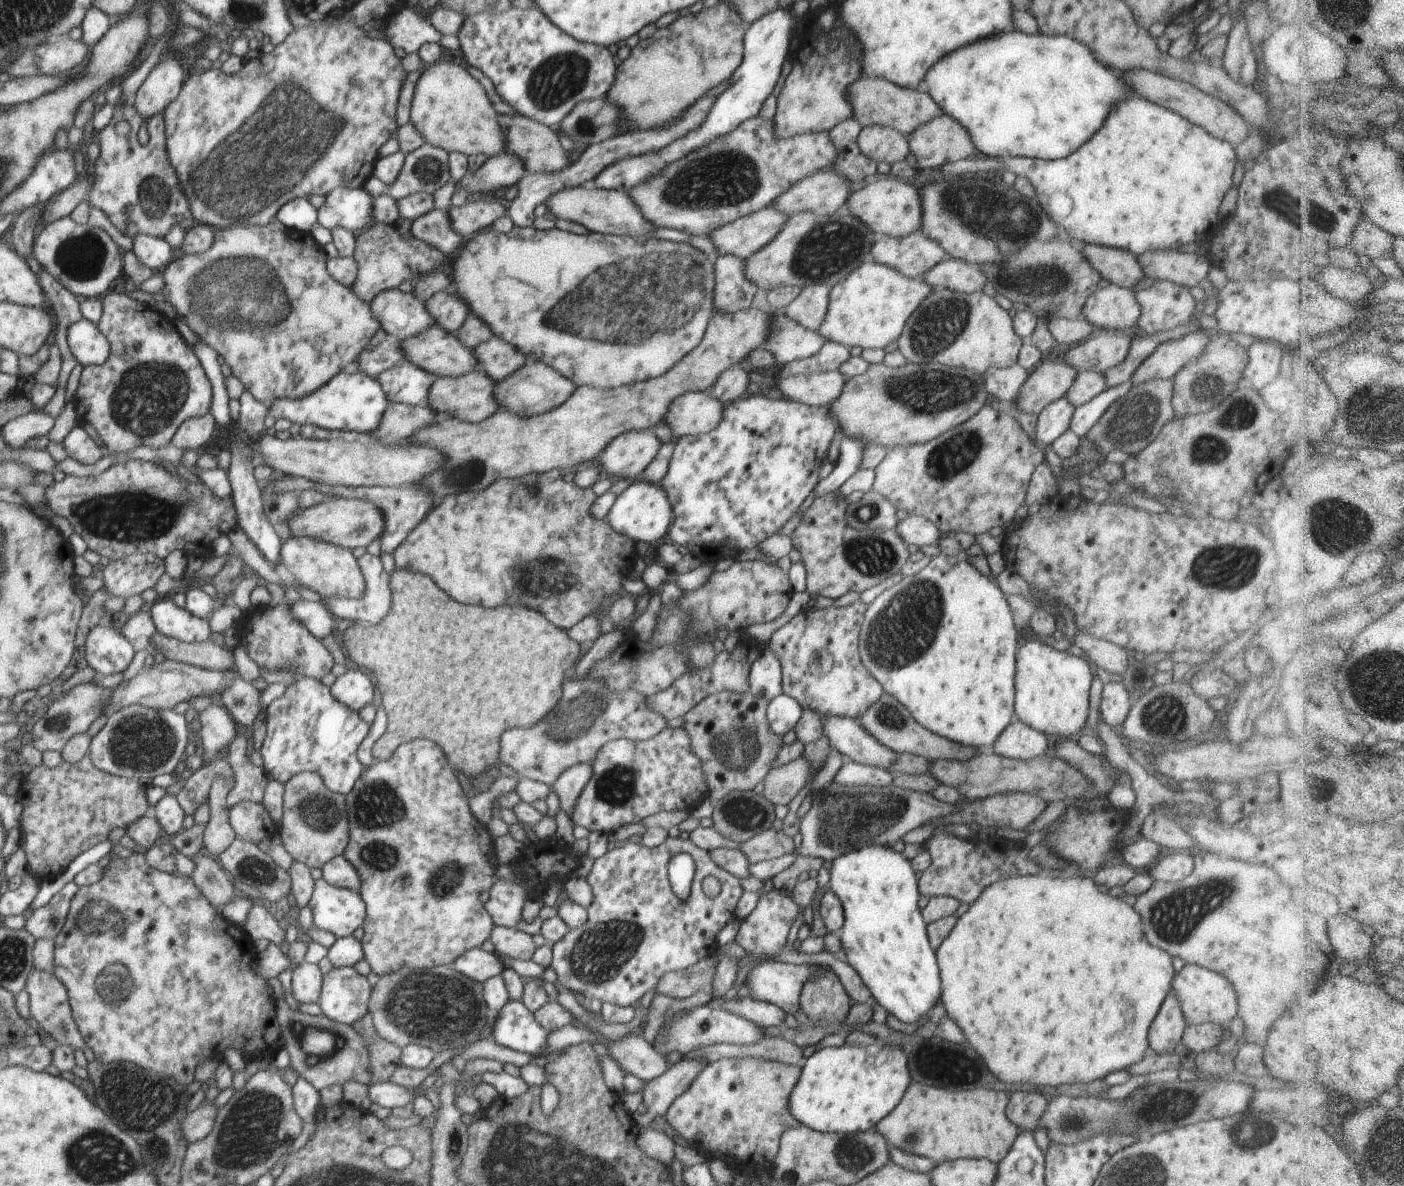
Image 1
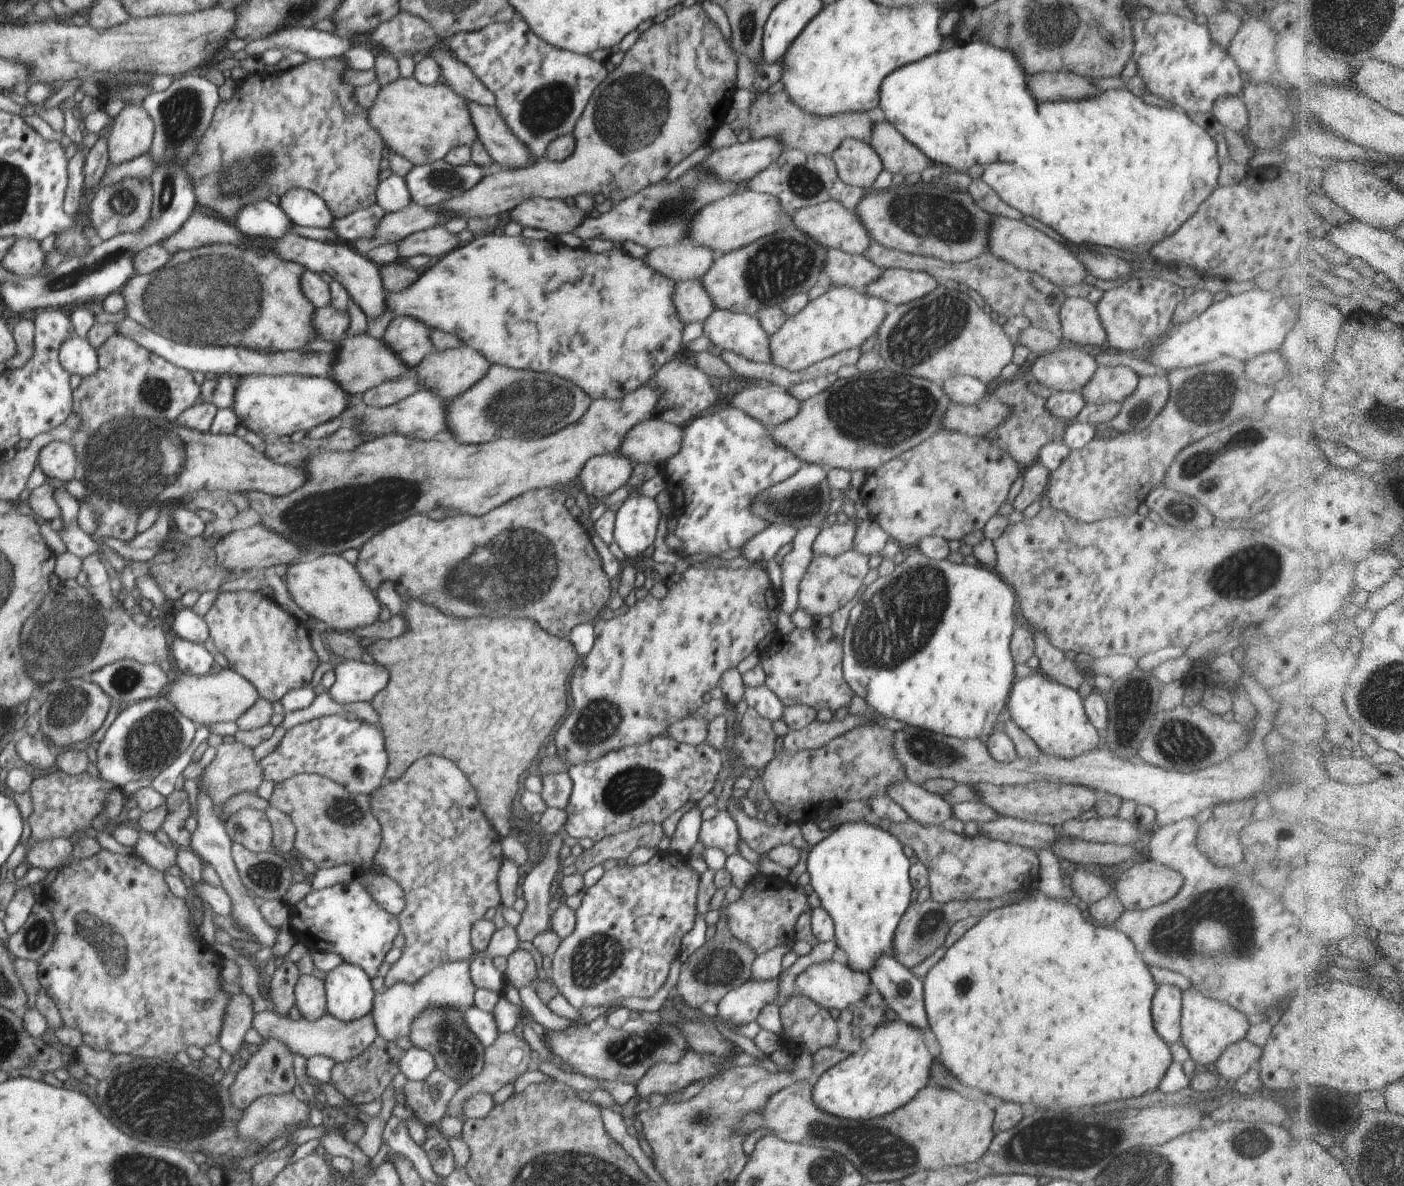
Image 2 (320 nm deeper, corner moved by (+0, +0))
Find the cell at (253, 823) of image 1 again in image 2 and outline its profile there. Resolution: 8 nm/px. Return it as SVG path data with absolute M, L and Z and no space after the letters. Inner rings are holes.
M241 808L225 822L228 836L248 850L263 853L274 848L274 832L264 810Z

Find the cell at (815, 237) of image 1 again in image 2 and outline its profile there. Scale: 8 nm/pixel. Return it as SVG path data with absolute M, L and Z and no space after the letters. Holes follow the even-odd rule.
M790 224L748 246L718 255L700 282L716 309L755 315L763 307L778 306L794 294L808 293L818 282L828 251L821 243Z

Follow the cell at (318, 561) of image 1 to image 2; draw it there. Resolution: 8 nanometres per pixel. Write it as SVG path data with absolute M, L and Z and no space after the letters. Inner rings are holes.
M342 555L313 556L307 562L295 565L290 563L286 569L286 580L288 592L294 602L322 626L339 631L354 631L379 620L379 600L364 584L356 567Z

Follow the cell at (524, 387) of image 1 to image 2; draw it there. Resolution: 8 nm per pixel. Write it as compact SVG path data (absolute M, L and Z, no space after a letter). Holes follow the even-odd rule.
M493 364L474 386L447 402L447 429L465 445L484 444L494 440L494 436L526 436L526 432L532 432L532 438L540 438L575 423L592 400L578 386L570 384L570 380Z

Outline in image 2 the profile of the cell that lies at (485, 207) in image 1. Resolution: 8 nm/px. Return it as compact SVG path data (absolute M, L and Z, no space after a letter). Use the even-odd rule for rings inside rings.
M440 224L402 239L397 244L397 251L406 264L408 258L418 254L426 254L431 258L447 255L458 247L457 244L458 234L451 234L445 224Z

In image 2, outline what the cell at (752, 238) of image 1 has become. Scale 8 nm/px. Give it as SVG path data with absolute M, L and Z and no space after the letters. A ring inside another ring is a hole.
M680 242L650 249L643 260L654 272L674 282L698 281L717 256L708 247L698 247L692 242Z

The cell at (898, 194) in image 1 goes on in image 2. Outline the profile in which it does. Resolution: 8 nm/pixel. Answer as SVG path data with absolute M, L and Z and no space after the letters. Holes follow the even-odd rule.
M835 200L794 211L791 222L800 232L818 241L828 250L836 249L846 254L862 255L872 242L867 228L856 216L855 210Z

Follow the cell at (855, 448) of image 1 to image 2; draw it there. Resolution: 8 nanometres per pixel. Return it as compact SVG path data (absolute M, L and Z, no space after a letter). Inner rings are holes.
M770 525L747 540L741 548L741 555L768 575L774 590L781 588L783 583L781 565L774 558L782 546L793 540L796 532L794 525Z

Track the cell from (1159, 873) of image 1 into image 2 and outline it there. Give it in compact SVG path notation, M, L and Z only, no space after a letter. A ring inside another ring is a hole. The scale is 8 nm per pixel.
M1141 861L1120 874L1113 894L1128 911L1146 910L1174 898L1183 882L1178 871L1156 861Z

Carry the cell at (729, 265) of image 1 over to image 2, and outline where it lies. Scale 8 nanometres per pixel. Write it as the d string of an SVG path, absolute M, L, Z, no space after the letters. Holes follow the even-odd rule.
M700 280L675 282L673 304L678 318L685 325L691 322L703 323L704 319L716 309Z

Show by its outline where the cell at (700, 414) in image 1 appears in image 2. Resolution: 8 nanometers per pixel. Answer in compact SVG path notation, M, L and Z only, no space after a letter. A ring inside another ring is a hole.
M657 417L643 420L635 424L627 433L617 452L625 456L632 465L635 464L662 464L678 452L681 445L681 434L684 429L675 424L661 421Z

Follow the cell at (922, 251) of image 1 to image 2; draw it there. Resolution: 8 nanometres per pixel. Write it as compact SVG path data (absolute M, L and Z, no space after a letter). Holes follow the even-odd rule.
M830 249L823 262L823 271L826 272L833 287L850 287L860 292L874 282L883 271L862 255L846 254L845 252Z

